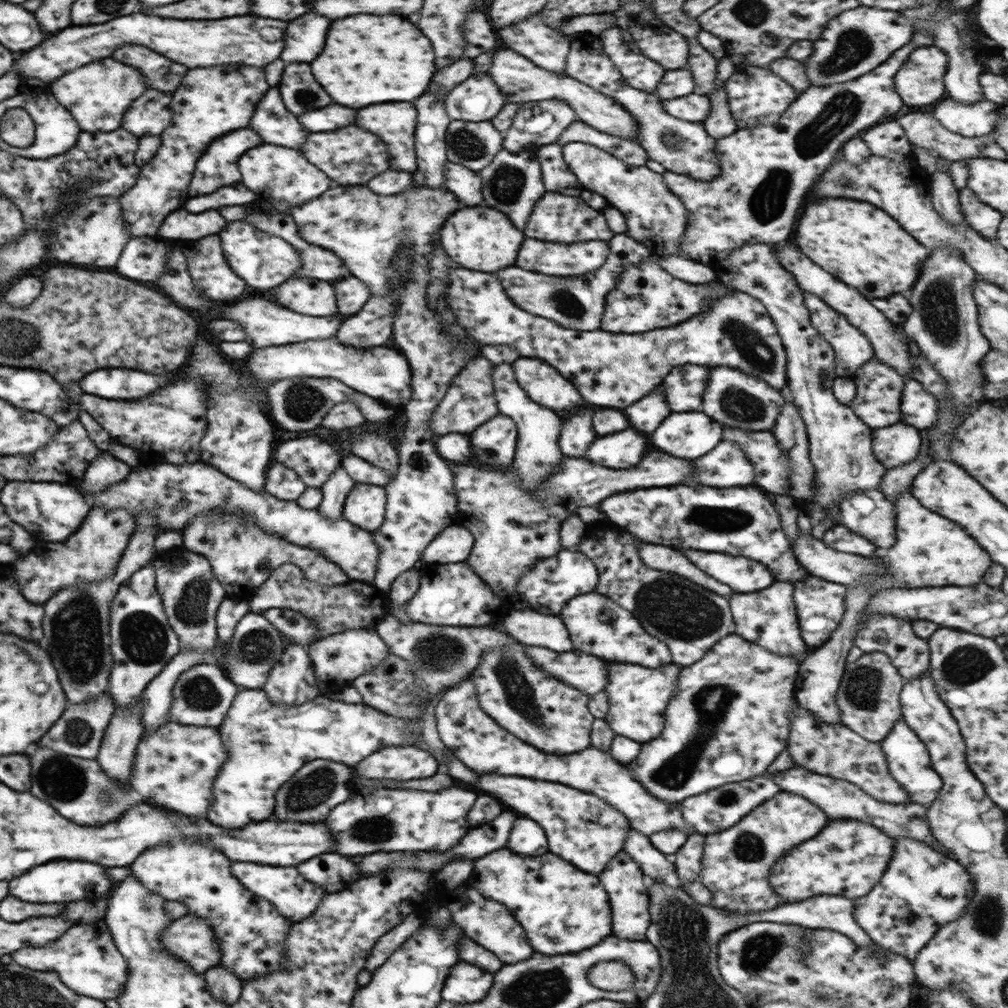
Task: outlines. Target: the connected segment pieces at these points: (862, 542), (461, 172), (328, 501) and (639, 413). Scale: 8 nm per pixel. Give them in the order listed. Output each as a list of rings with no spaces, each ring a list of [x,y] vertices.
[[[836,525],[828,529],[822,539],[825,546],[834,550],[848,554],[860,555],[863,557],[872,557],[878,555],[878,547],[867,538],[852,532],[843,525]]]
[[[446,161],[445,168],[443,174],[445,188],[453,192],[463,206],[484,204],[481,191],[483,182],[477,172],[450,161]]]
[[[342,466],[338,467],[321,487],[322,502],[318,505],[318,513],[322,513],[322,517],[330,521],[342,518],[342,508],[346,497],[355,484],[346,469]]]
[[[654,387],[642,400],[628,406],[623,413],[632,422],[632,428],[638,432],[654,432],[658,424],[670,414],[670,408],[666,406],[665,394],[660,387]]]

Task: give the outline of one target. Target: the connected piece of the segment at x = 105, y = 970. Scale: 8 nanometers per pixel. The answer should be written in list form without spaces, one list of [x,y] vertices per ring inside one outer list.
[[[102,920],[94,924],[94,930],[88,926],[74,926],[66,934],[42,948],[22,948],[12,954],[12,960],[23,968],[42,970],[42,972],[58,972],[60,980],[77,994],[98,1001],[118,999],[125,987],[129,975],[128,962],[110,938],[108,925]]]

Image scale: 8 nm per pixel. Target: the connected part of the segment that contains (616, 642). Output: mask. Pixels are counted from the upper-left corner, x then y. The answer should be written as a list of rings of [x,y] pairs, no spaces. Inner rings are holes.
[[[595,592],[576,596],[562,607],[558,615],[568,629],[573,650],[608,662],[637,664],[644,668],[659,668],[674,663],[667,644],[648,634],[629,610],[606,596]]]

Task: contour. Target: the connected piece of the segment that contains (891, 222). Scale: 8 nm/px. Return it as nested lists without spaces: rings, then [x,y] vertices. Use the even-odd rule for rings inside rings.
[[[846,198],[812,200],[798,220],[796,244],[820,268],[870,300],[910,290],[920,264],[932,251],[904,232],[900,224],[880,208]]]

